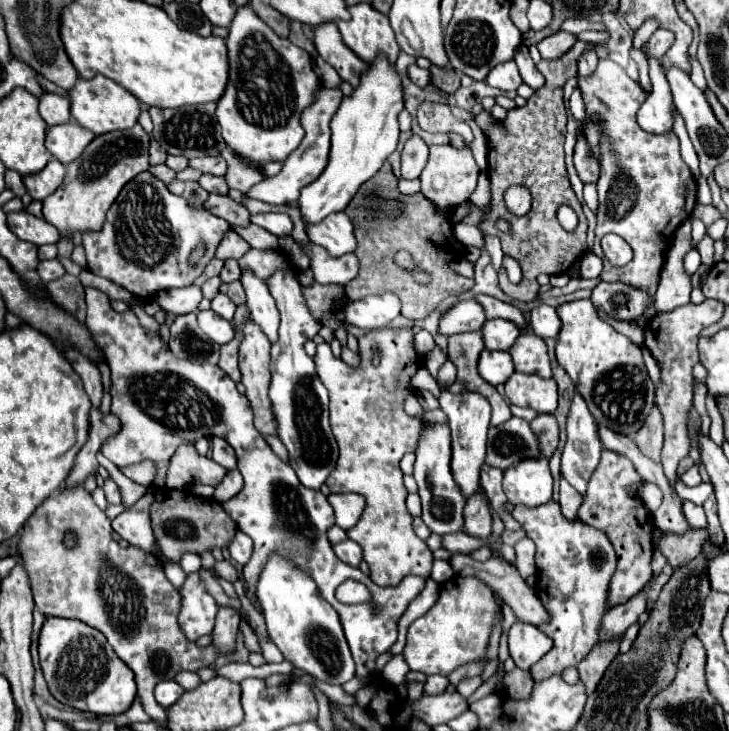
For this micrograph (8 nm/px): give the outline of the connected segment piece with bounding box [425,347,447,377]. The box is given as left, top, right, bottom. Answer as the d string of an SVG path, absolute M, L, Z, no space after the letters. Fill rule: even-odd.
M435 347L427 357L425 357L425 365L427 365L427 369L429 369L429 373L435 377L437 375L437 371L439 371L439 367L445 363L445 355L443 355L443 351L439 349L439 347Z

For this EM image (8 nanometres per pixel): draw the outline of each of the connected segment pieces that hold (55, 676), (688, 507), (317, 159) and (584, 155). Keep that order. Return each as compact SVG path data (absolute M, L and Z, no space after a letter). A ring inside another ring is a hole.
M47 617L39 635L39 657L51 695L73 709L117 715L127 711L137 695L131 669L117 657L101 631L79 619Z
M683 501L683 515L685 515L687 521L691 521L691 527L707 527L703 507L697 507L691 501Z
M321 85L315 91L315 99L313 103L303 111L301 115L301 127L305 129L305 137L301 141L301 145L291 153L291 157L285 161L283 169L279 175L275 177L265 177L261 183L257 183L247 197L251 199L259 199L271 205L285 205L289 201L295 201L299 197L299 191L309 185L311 181L315 181L319 177L319 173L327 167L327 157L329 157L329 137L331 137L331 129L329 129L329 121L333 117L333 113L337 111L339 103L343 99L341 89L331 89Z
M579 135L577 145L575 145L575 153L573 153L573 163L577 169L577 175L583 183L597 183L599 179L599 165L597 161L591 157L591 153L587 153L587 143L583 141L583 137Z

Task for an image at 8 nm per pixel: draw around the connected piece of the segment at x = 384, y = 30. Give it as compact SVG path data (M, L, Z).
M369 3L351 5L349 13L349 21L337 21L345 45L355 51L365 63L371 63L377 53L385 53L387 59L395 63L399 55L399 45L395 41L387 15L379 13Z

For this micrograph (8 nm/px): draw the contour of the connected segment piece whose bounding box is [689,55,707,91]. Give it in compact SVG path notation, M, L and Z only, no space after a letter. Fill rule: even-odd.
M689 55L689 63L691 63L691 69L693 69L693 71L691 71L691 81L693 81L699 89L703 89L703 91L705 91L707 87L705 87L705 77L703 77L701 65L699 65L699 63L697 63L697 59L695 59L695 57L691 57L691 55Z

